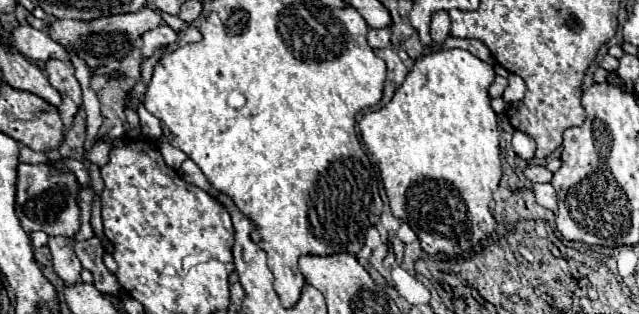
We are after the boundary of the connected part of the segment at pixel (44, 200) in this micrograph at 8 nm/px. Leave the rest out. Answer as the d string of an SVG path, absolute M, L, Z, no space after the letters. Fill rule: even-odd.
M50 158L44 164L18 164L16 214L26 232L42 230L48 236L74 236L80 228L78 194L80 184L62 158Z

